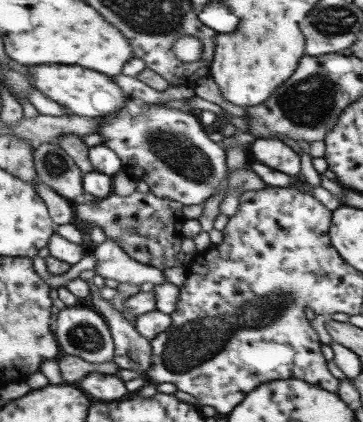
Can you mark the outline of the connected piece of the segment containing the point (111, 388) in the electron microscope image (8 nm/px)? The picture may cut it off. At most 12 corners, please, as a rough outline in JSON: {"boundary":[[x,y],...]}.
{"boundary":[[88,373],[78,381],[87,395],[114,401],[126,395],[114,375]]}

